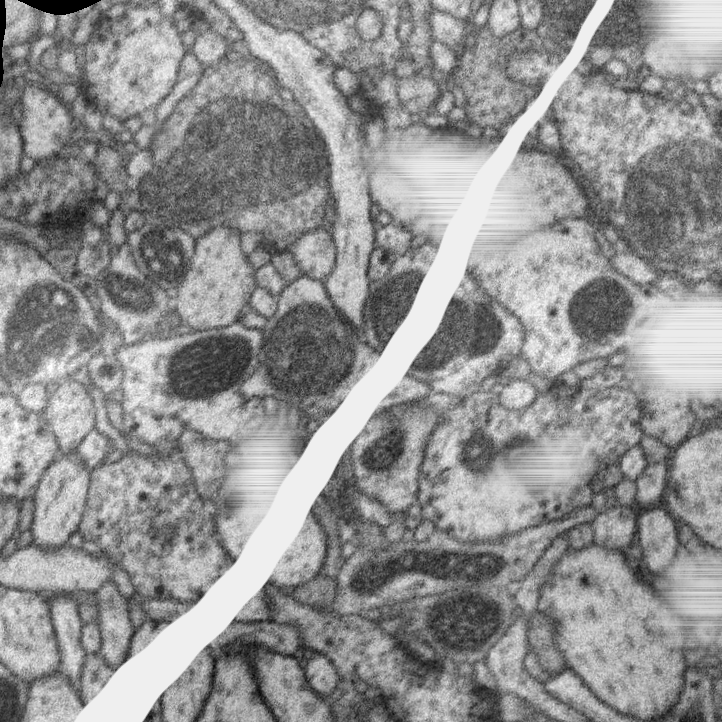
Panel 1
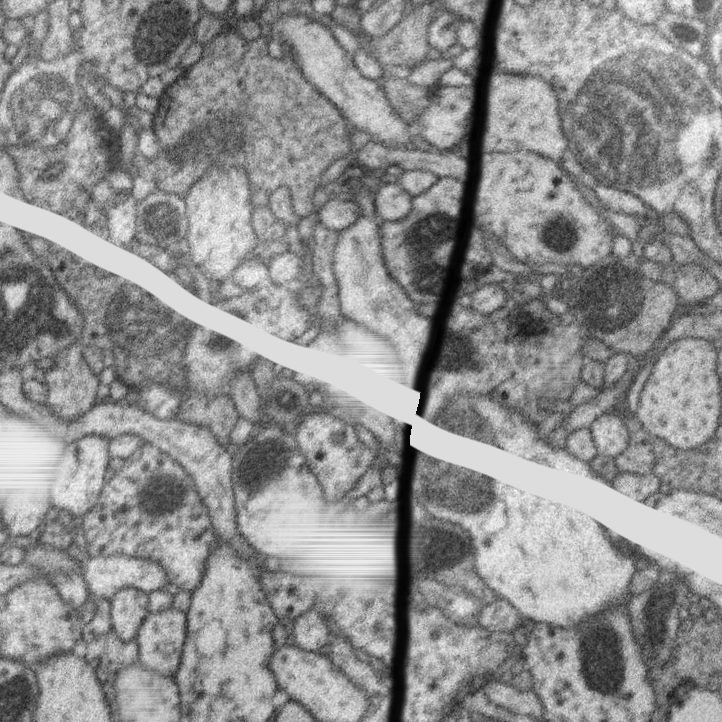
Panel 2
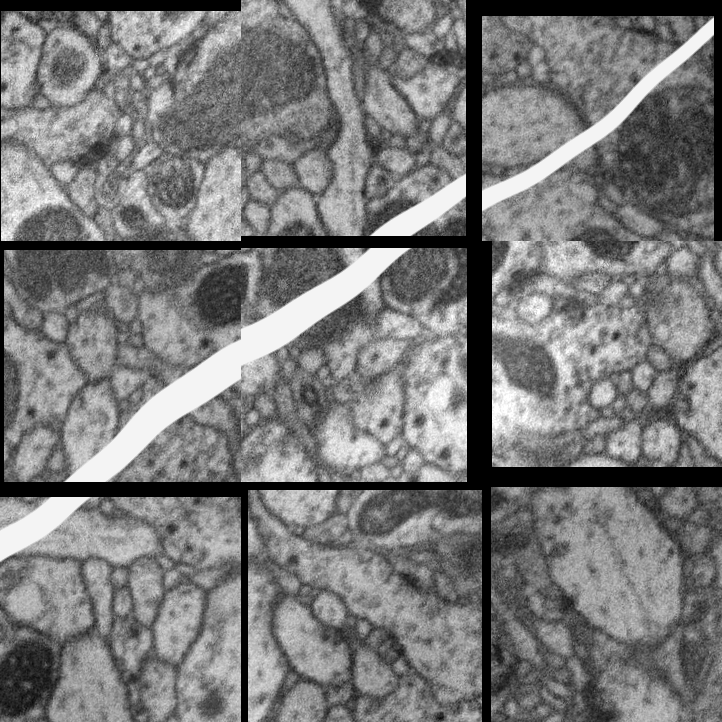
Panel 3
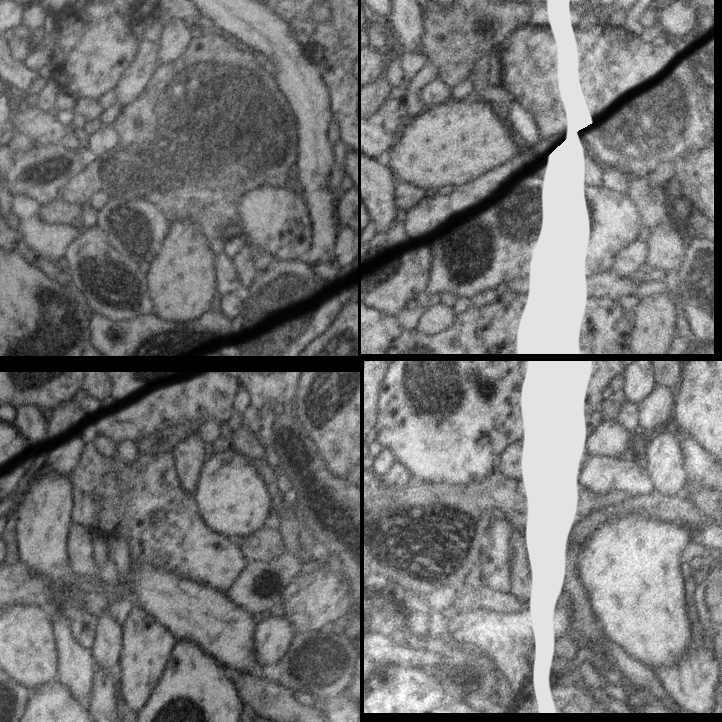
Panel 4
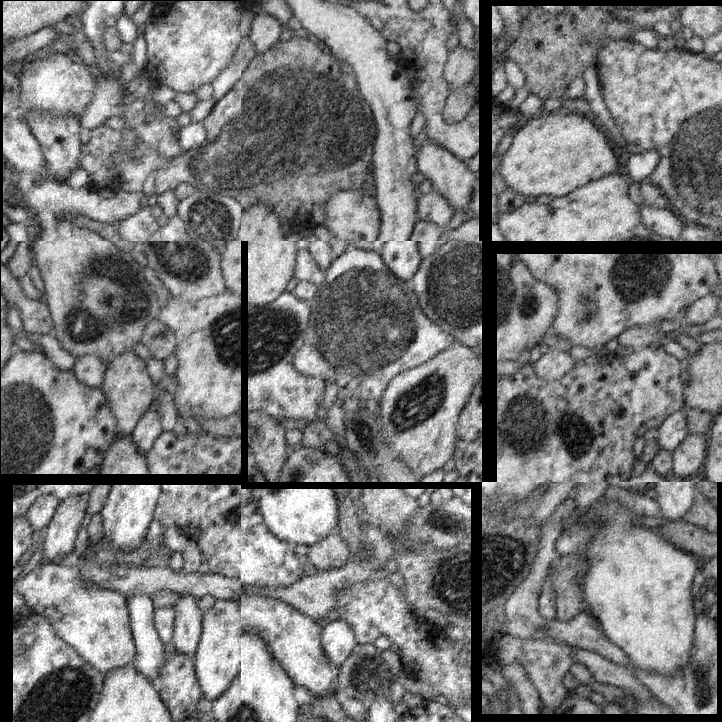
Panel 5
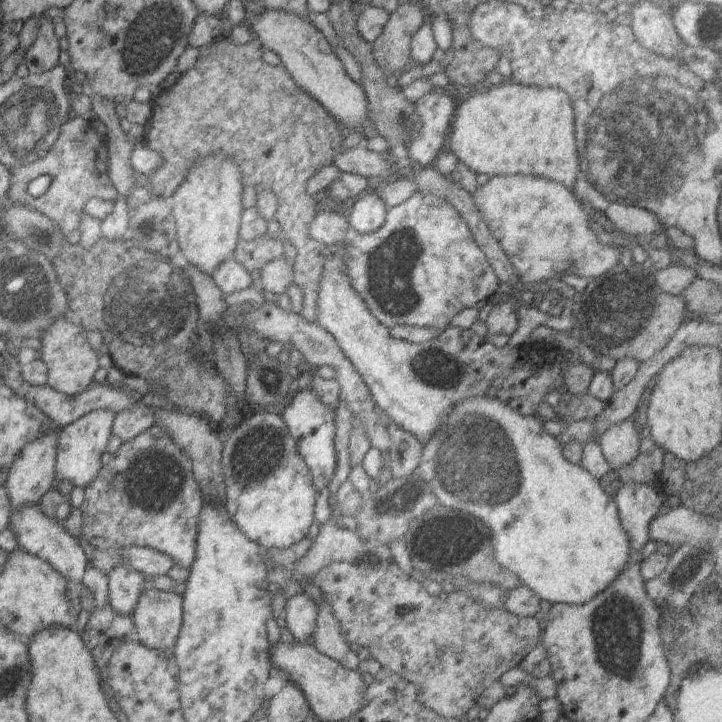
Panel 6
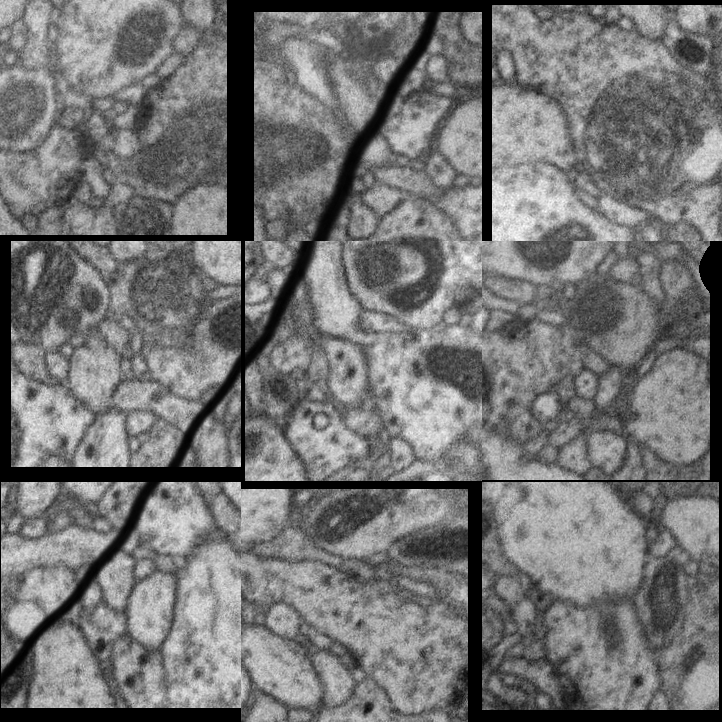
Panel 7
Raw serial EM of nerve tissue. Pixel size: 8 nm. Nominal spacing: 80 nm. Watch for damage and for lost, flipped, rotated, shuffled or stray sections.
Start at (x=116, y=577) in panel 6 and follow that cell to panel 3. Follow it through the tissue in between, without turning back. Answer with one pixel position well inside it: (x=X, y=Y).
(x=145, y=580)

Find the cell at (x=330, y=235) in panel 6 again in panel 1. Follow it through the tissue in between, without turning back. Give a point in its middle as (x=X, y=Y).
(x=315, y=253)

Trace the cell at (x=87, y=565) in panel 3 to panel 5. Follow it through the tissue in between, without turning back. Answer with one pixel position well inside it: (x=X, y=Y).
(x=150, y=651)

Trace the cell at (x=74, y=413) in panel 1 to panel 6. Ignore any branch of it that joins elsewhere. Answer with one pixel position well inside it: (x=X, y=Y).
(x=71, y=363)

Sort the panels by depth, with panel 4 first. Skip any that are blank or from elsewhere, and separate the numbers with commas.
4, 5, 1, 3, 7, 2, 6

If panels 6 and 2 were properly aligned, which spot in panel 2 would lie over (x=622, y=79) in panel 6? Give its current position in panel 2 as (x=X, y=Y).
(x=610, y=59)

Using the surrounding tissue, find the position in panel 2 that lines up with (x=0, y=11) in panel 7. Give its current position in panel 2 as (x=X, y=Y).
(x=21, y=4)

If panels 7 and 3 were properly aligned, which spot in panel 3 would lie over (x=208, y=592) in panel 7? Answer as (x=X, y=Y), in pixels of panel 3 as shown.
(x=232, y=601)

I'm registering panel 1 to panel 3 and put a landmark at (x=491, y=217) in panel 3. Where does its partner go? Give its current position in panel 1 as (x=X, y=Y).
(x=498, y=274)

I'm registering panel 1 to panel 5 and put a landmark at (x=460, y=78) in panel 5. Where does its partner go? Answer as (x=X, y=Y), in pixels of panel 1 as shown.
(x=416, y=110)

